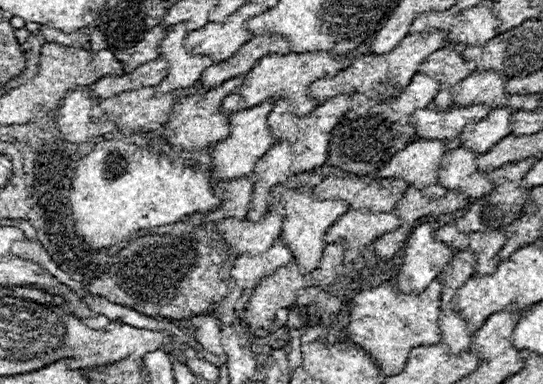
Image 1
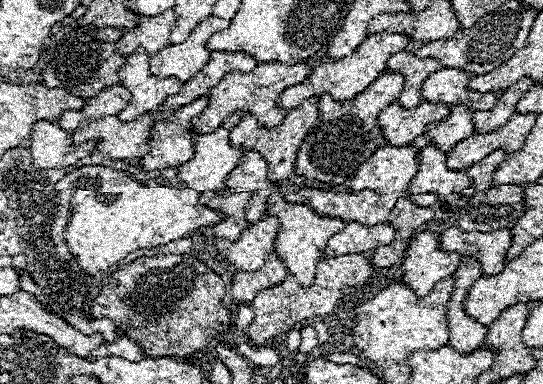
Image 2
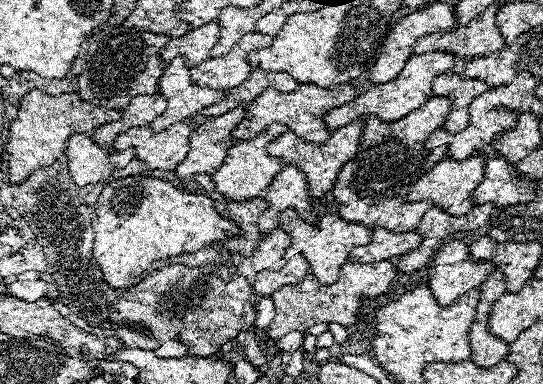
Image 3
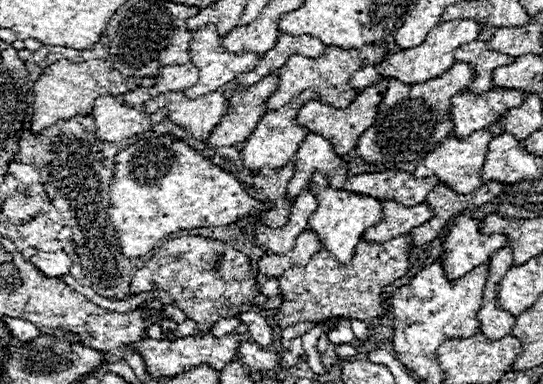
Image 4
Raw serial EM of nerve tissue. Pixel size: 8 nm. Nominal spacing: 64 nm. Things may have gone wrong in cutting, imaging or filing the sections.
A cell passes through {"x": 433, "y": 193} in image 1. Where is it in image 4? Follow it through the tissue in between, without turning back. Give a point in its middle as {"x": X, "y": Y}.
{"x": 458, "y": 163}

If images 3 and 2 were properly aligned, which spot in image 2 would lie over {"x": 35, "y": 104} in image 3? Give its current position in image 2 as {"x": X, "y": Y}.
{"x": 4, "y": 92}

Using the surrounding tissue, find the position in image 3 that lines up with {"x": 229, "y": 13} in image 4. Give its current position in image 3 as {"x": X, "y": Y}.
{"x": 207, "y": 41}

